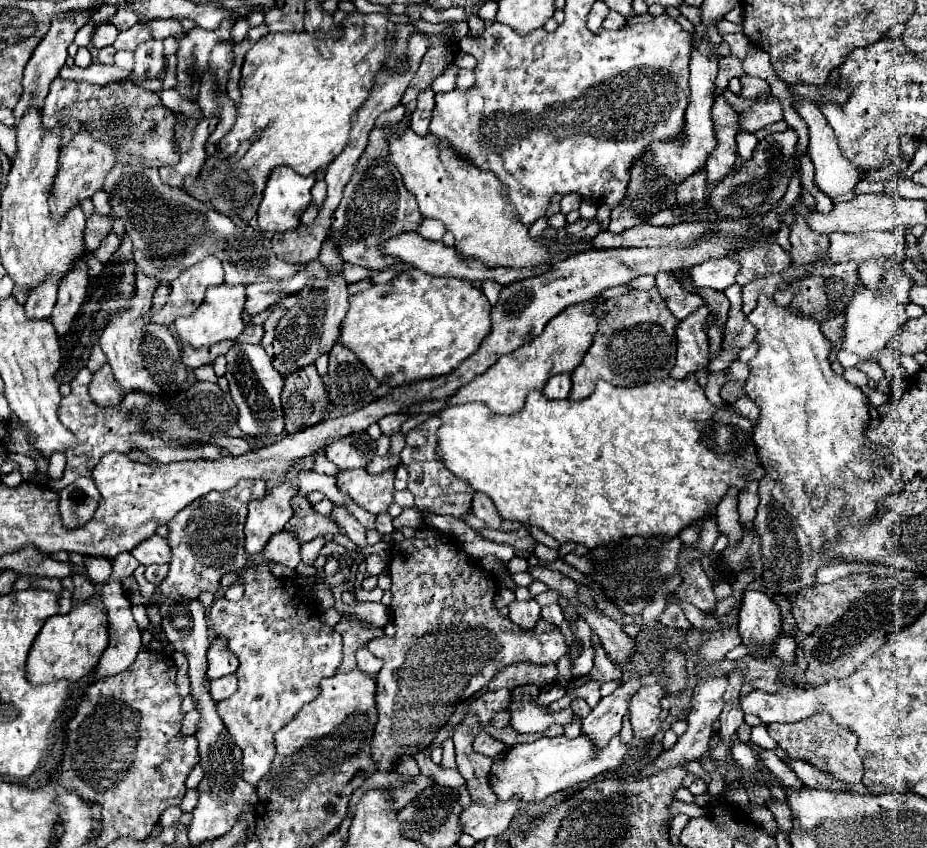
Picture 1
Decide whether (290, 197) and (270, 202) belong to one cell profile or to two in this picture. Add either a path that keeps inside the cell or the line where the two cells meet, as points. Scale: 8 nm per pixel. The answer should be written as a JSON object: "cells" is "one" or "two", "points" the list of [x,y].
{"cells":"one","points":[[280,201]]}

